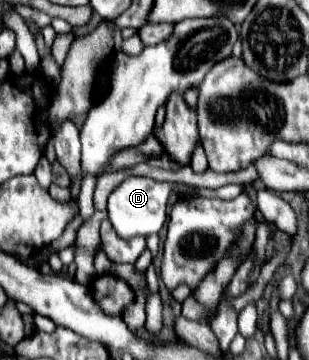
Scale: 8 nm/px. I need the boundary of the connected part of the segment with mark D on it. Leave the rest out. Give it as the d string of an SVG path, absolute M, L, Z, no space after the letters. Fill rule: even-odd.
M128 176L110 196L108 196L108 220L112 222L116 234L120 238L132 236L150 236L160 232L166 222L166 202L172 192L190 193L192 187L172 182L156 182L144 176Z

